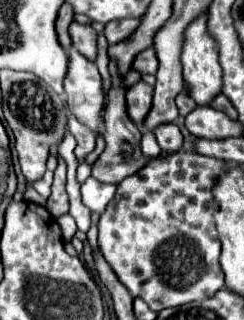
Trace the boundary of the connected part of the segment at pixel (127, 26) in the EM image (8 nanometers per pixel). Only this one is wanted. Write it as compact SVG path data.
M130 18L128 20L112 20L104 28L104 36L106 36L108 44L118 44L118 42L126 40L138 24L140 24L140 18L134 18L134 20L130 20Z

